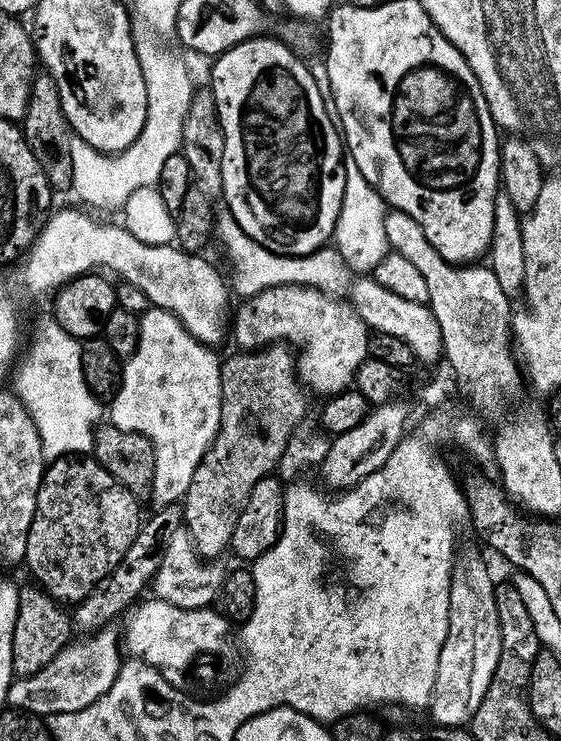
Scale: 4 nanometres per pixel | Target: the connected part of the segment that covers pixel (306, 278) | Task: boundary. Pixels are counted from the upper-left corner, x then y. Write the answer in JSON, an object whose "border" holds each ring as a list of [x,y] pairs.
{"border":[[[229,227],[224,236],[224,244],[232,255],[232,268],[236,273],[230,276],[230,284],[240,298],[257,296],[267,288],[281,288],[284,285],[299,285],[306,288],[318,288],[325,294],[336,294],[344,284],[344,276],[340,271],[345,271],[344,259],[340,257],[335,247],[325,246],[310,256],[279,256],[268,248],[262,247],[258,242],[250,239],[241,228]]]}

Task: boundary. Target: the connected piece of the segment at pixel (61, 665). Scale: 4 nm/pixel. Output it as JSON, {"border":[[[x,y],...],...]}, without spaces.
{"border":[[[107,626],[92,635],[81,635],[73,639],[33,676],[13,679],[12,685],[8,687],[7,703],[21,713],[28,714],[28,711],[32,711],[41,718],[86,710],[86,706],[97,701],[112,687],[120,673],[122,636],[119,631],[115,632],[114,628]]]}

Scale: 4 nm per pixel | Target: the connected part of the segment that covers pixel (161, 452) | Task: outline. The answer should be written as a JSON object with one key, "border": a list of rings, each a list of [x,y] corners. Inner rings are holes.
{"border":[[[152,306],[140,316],[140,337],[138,350],[123,365],[120,388],[111,397],[112,416],[110,423],[118,430],[142,434],[154,446],[157,469],[185,468],[189,473],[197,470],[204,452],[214,444],[212,435],[221,431],[220,421],[220,384],[222,371],[220,360],[209,345],[195,340],[182,326],[173,312]],[[180,448],[200,448],[197,452],[183,452]]]}

